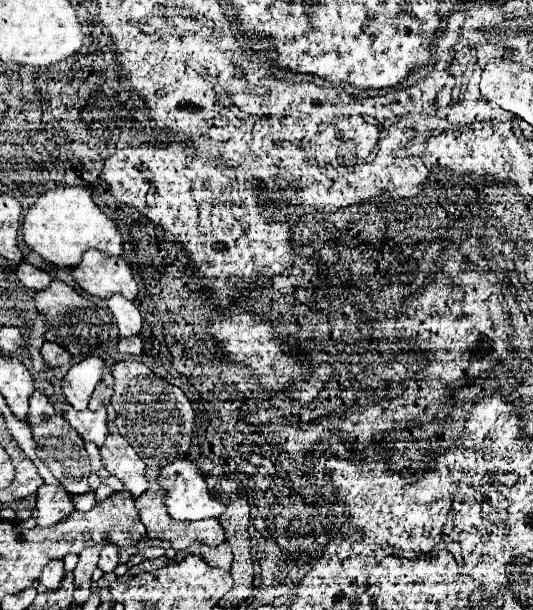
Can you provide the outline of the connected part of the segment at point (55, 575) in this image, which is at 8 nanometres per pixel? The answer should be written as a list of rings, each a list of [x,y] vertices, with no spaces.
[[[50,561],[46,567],[44,567],[44,571],[42,571],[42,575],[40,575],[40,583],[46,587],[46,589],[58,589],[60,587],[60,581],[62,581],[62,577],[64,577],[64,561]]]

